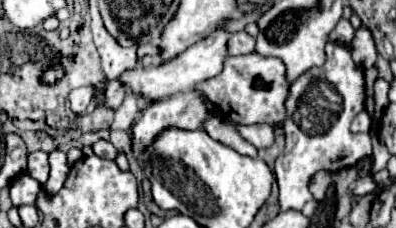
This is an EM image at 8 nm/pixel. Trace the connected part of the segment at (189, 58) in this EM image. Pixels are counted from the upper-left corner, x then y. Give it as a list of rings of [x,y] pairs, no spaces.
[[[225,26],[217,28],[213,34],[209,34],[207,38],[203,38],[201,42],[189,46],[183,54],[175,56],[169,62],[161,62],[161,64],[153,64],[151,68],[137,68],[137,70],[127,70],[125,74],[121,74],[121,82],[133,90],[133,92],[141,92],[143,96],[149,96],[153,100],[163,100],[169,98],[173,94],[179,92],[187,92],[191,90],[197,82],[203,82],[207,78],[217,76],[223,70],[223,60],[227,56],[227,42],[229,42],[229,32]]]

